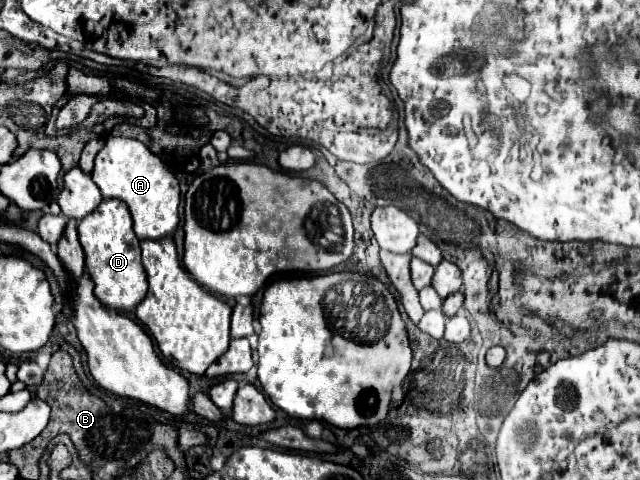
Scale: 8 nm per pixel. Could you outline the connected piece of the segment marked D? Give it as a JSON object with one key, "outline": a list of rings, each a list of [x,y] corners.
{"outline":[[[102,200],[92,214],[78,222],[78,236],[86,254],[86,270],[94,282],[94,296],[114,310],[130,310],[140,304],[146,296],[148,280],[140,262],[140,240],[132,230],[128,206],[120,200]]]}

